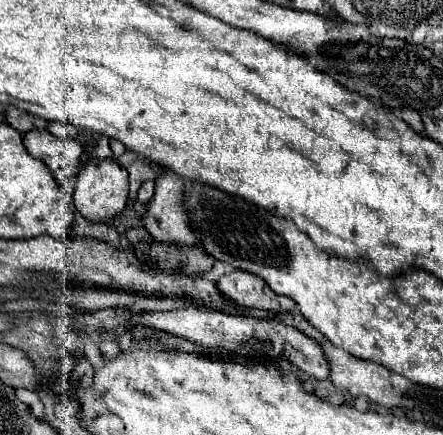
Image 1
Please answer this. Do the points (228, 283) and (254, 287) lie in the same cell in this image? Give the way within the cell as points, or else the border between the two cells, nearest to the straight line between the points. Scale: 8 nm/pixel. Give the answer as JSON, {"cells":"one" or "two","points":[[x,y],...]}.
{"cells":"one","points":[[230,278]]}

